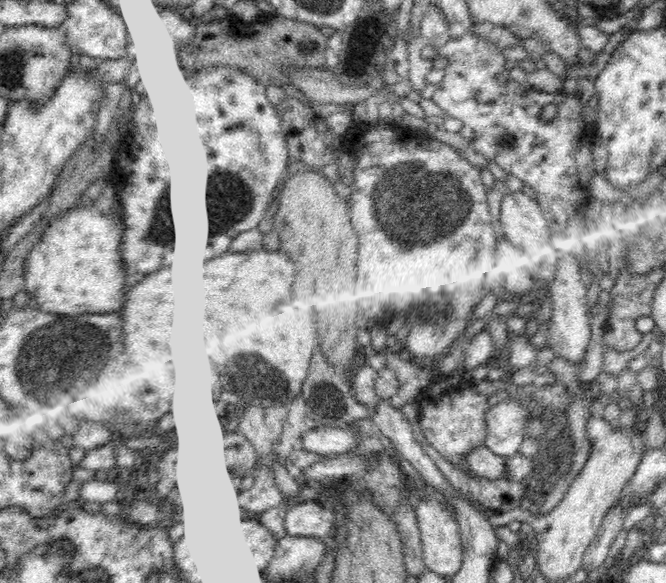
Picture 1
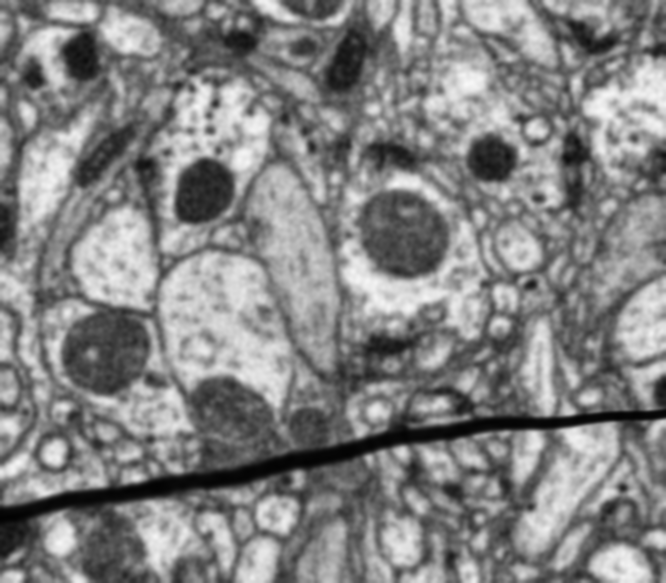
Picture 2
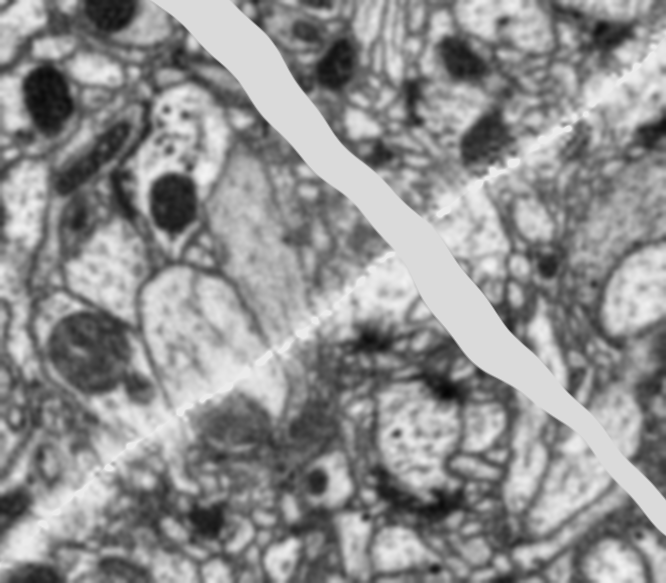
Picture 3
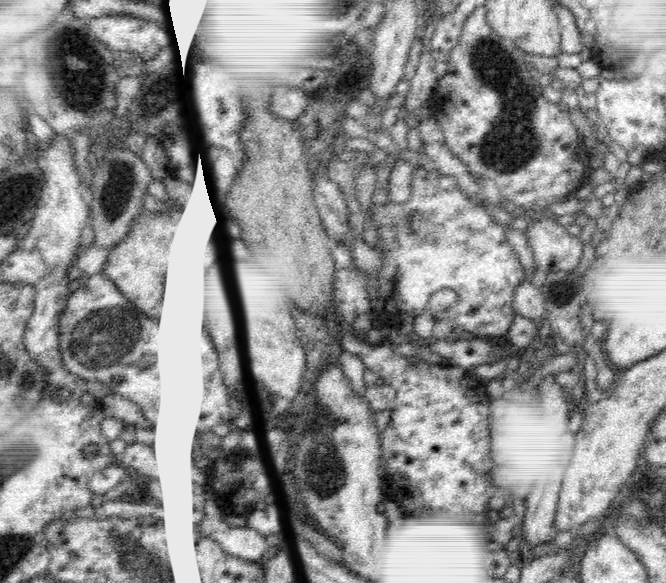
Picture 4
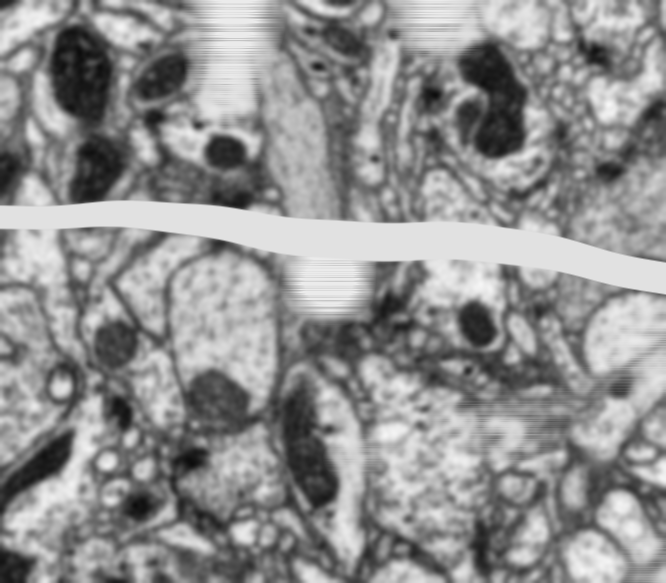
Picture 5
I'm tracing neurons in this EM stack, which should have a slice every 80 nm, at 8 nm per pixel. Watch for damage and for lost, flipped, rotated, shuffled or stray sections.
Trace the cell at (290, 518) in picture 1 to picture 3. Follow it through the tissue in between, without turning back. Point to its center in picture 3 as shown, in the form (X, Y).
(280, 560)

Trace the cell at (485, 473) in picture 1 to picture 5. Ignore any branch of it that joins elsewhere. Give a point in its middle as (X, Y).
(518, 489)

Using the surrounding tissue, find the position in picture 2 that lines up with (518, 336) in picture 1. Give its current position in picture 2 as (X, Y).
(495, 368)

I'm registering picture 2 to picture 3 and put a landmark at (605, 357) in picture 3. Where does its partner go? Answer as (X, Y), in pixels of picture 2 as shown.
(605, 388)

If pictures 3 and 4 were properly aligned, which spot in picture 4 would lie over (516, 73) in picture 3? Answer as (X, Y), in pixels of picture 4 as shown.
(533, 76)

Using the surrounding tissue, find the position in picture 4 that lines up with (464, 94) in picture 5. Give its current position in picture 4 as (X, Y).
(475, 98)

